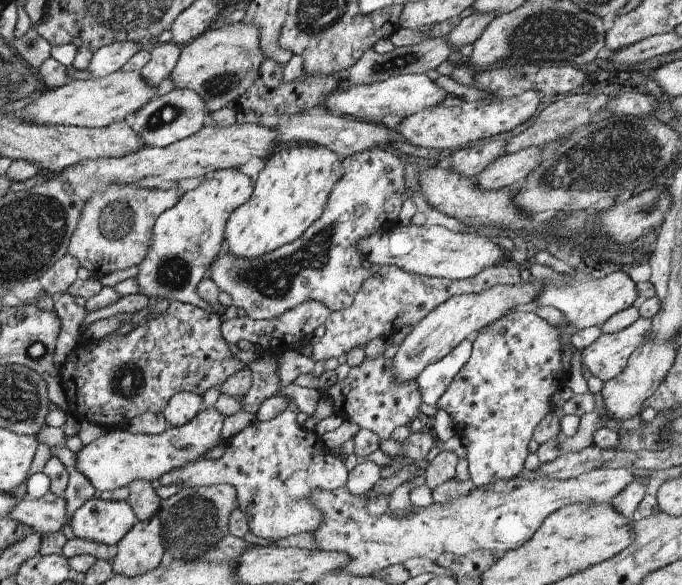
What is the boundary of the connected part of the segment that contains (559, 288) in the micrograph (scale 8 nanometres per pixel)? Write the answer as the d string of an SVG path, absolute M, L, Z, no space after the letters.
M547 265L529 266L532 281L541 282L541 293L535 299L538 306L554 306L562 312L564 320L576 330L603 325L613 314L632 307L639 296L637 284L624 271L616 271L601 279L590 277L564 277Z

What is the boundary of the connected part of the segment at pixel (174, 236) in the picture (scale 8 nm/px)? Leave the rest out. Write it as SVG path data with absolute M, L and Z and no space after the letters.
M220 169L211 177L204 177L197 188L184 193L180 200L156 219L153 226L153 243L149 246L146 258L139 264L137 279L141 294L146 294L152 302L157 296L169 301L180 301L196 306L206 306L198 296L196 285L205 277L210 263L218 256L222 241L225 240L225 228L232 212L242 206L252 196L253 180L238 169Z

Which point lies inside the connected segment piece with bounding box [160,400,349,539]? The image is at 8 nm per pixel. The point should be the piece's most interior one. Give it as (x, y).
(274, 465)

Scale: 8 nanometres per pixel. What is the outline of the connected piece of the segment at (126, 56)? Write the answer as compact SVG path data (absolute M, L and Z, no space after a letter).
M122 41L99 48L94 54L89 67L92 77L103 76L119 71L140 48L134 41Z

